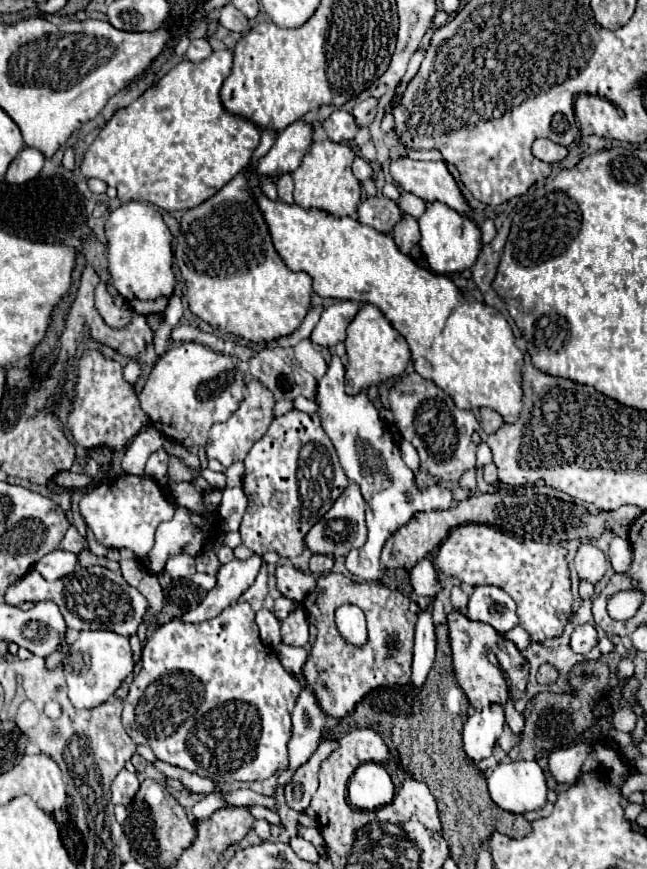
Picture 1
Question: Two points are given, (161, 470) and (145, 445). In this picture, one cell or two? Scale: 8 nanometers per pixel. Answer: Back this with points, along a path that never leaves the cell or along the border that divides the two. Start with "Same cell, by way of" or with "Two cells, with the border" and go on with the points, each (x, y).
Two cells, with the border (144, 475), (144, 469), (147, 460), (149, 459), (149, 456), (151, 456), (153, 452), (156, 452), (157, 450), (160, 450), (162, 448)

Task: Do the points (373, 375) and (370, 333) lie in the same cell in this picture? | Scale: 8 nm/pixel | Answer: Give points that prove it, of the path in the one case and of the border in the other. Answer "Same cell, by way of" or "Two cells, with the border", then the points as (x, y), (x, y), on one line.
Same cell, by way of (370, 354)

